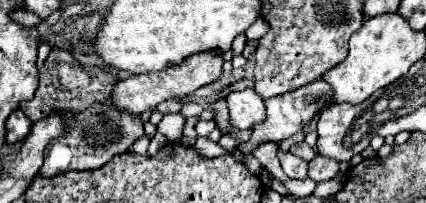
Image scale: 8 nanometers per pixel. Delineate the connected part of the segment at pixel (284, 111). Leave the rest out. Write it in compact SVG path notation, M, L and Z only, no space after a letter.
M319 78L319 80L315 80L315 82L307 84L307 86L301 86L297 90L285 92L281 96L269 98L269 100L265 100L265 106L267 106L267 120L265 120L265 124L259 124L257 128L253 128L251 140L241 144L239 150L243 154L247 154L253 148L257 148L257 144L261 144L261 142L281 142L281 140L287 140L293 134L301 132L315 116L321 114L321 110L329 108L331 104L333 104L333 88L323 78Z

